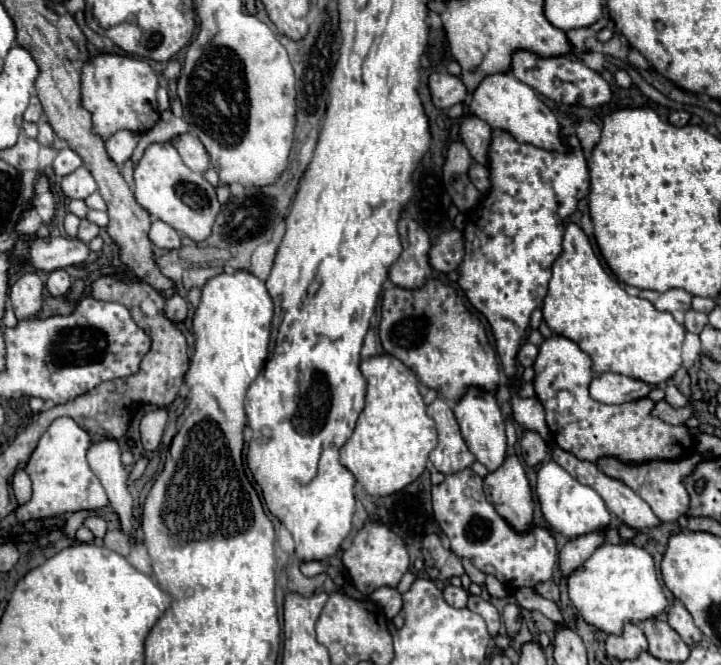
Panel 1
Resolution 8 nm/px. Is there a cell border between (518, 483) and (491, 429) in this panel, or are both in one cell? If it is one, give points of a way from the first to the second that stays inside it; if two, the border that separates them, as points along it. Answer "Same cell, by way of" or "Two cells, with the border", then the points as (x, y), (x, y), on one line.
Two cells, with the border (489, 473), (494, 472), (494, 470), (497, 470), (499, 467), (502, 467), (502, 464), (504, 463), (504, 460), (506, 460), (508, 454)

